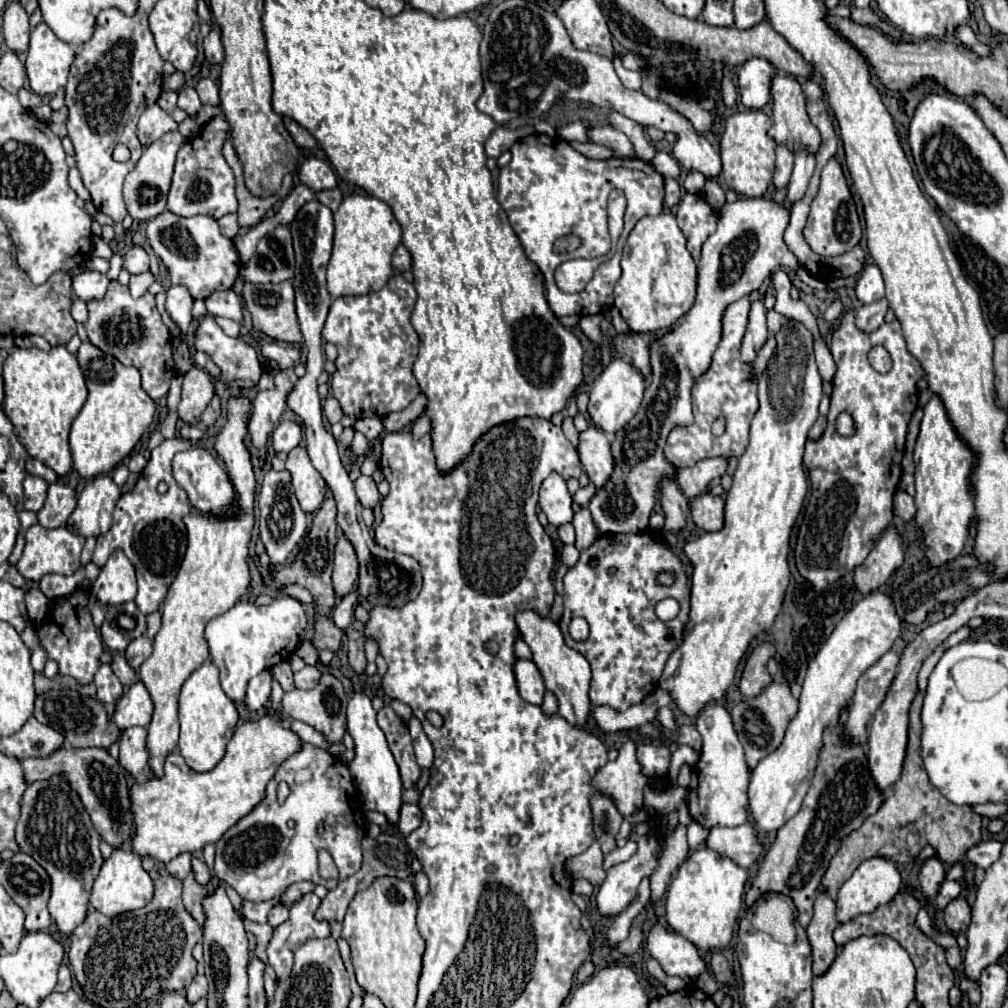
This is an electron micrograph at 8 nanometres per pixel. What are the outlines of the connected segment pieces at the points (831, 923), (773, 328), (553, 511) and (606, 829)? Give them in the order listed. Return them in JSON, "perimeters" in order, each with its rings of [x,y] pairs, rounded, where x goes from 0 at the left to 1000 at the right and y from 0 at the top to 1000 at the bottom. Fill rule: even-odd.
{"perimeters":[[[[813,885],[809,893],[809,907],[801,919],[801,931],[807,938],[807,966],[814,968],[822,962],[830,948],[830,938],[826,935],[826,923],[830,921],[828,913],[828,895]]],[[[765,308],[763,310],[763,313],[761,313],[761,321],[763,321],[763,329],[773,329],[775,327],[775,323],[781,319],[781,315],[779,313],[775,313],[775,312],[771,312],[769,308]]],[[[547,468],[545,474],[539,476],[537,486],[535,486],[535,502],[543,510],[545,520],[549,522],[559,522],[568,516],[568,496],[563,486],[561,474],[557,470]]],[[[594,786],[588,788],[586,802],[588,802],[590,829],[592,829],[594,837],[596,837],[598,847],[604,847],[610,841],[610,829],[614,825],[618,810],[612,806],[610,796],[606,792],[602,792],[602,790],[596,790]]]]}

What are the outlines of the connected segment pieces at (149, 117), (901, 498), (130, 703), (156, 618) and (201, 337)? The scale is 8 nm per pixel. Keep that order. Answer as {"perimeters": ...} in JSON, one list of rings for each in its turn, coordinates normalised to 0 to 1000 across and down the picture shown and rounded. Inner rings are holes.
{"perimeters":[[[[156,103],[148,105],[140,113],[138,123],[136,123],[136,135],[142,145],[148,145],[150,141],[154,141],[156,137],[160,137],[162,133],[166,133],[170,129],[176,129],[176,121],[164,109],[160,109]]],[[[890,486],[888,492],[886,492],[886,504],[888,504],[888,510],[896,516],[906,516],[908,514],[908,498],[906,498],[906,492],[902,492],[900,488],[896,486]]],[[[134,677],[116,696],[114,708],[110,710],[116,722],[124,724],[128,720],[148,720],[152,708],[152,696],[148,692],[142,677]]],[[[158,607],[148,609],[148,611],[146,611],[146,633],[148,633],[148,635],[154,633],[158,621],[160,621],[160,609],[158,609]]],[[[205,312],[199,319],[197,319],[197,325],[195,325],[195,333],[193,333],[193,345],[195,347],[201,347],[205,349],[213,361],[219,365],[219,371],[225,371],[229,375],[221,375],[229,385],[235,385],[235,387],[249,387],[255,383],[259,371],[263,369],[263,365],[259,365],[259,357],[257,357],[257,349],[245,341],[245,339],[237,339],[235,335],[227,335],[217,323],[215,319],[211,317],[209,312]],[[229,379],[235,379],[235,381],[229,381]]]]}

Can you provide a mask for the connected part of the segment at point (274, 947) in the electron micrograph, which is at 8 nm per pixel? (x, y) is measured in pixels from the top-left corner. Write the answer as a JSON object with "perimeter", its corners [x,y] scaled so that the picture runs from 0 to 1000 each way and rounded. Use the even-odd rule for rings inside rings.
{"perimeter":[[[311,885],[303,887],[289,899],[289,911],[273,921],[271,931],[265,938],[265,950],[267,958],[275,966],[275,974],[287,970],[291,960],[291,946],[303,933],[328,929],[326,915],[313,911],[313,903],[316,897],[318,893]]]}

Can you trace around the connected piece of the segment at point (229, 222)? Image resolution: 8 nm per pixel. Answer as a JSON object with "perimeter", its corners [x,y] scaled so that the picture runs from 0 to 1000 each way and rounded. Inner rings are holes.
{"perimeter":[[[225,212],[221,216],[217,216],[217,224],[219,224],[219,232],[225,236],[235,234],[237,230],[237,222],[235,222],[235,214],[233,212]]]}

